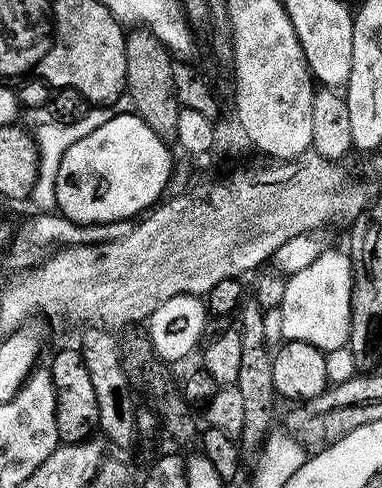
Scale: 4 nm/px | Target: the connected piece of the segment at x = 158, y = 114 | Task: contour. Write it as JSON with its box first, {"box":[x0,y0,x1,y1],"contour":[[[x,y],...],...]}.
{"box":[125,27,181,141],"contour":[[[142,27],[129,30],[125,43],[126,91],[131,95],[137,116],[148,123],[159,138],[172,141],[177,138],[181,105],[175,95],[175,80],[172,74],[173,56],[153,32]]]}

